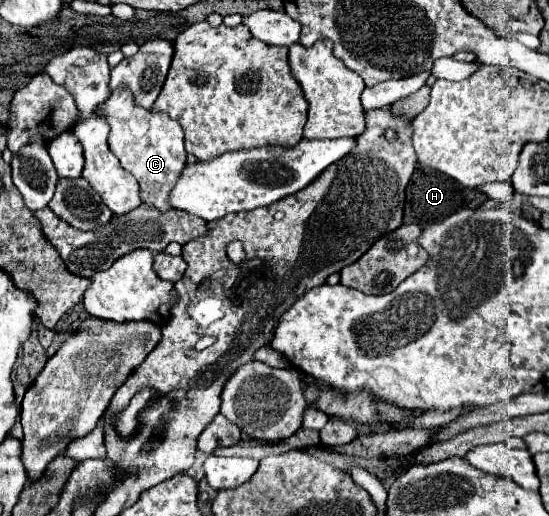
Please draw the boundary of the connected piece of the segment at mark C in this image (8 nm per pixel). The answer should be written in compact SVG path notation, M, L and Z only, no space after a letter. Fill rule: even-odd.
M124 87L112 91L100 113L106 115L106 121L110 125L108 147L120 159L120 165L136 177L142 203L156 207L158 211L170 211L170 193L176 185L176 179L180 179L180 171L184 171L188 157L184 149L182 127L164 113L152 113L138 107L130 91Z

